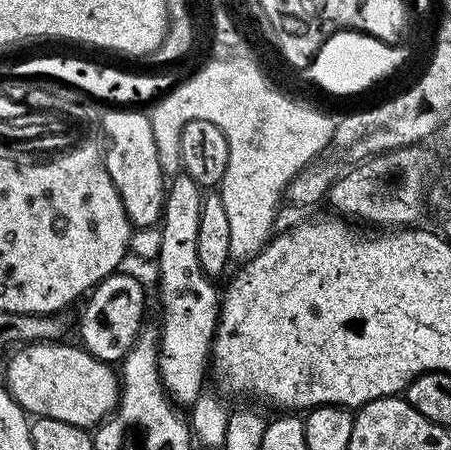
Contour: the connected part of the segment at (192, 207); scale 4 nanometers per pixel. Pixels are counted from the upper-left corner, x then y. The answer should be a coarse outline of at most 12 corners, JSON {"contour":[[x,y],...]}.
{"contour":[[184,173],[160,220],[158,372],[204,393],[219,288],[200,269],[203,188]]}

